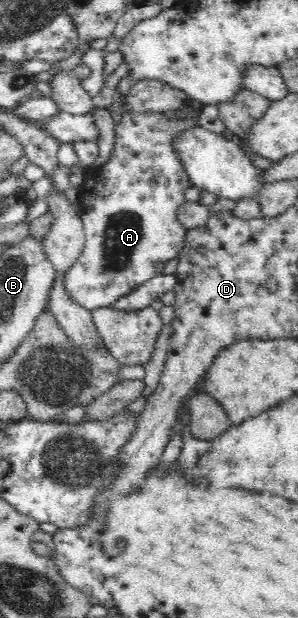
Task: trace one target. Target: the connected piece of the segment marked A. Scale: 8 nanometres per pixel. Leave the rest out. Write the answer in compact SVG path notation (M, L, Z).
M187 108L167 114L127 114L123 111L122 122L115 126L116 143L110 160L104 166L89 171L78 188L81 197L78 211L83 220L85 245L76 264L63 274L61 284L65 296L82 309L93 312L110 307L110 303L120 295L162 274L164 263L183 249L187 231L176 222L175 210L186 201L184 190L191 184L177 162L169 140L176 131L198 123L197 113L186 119Z

